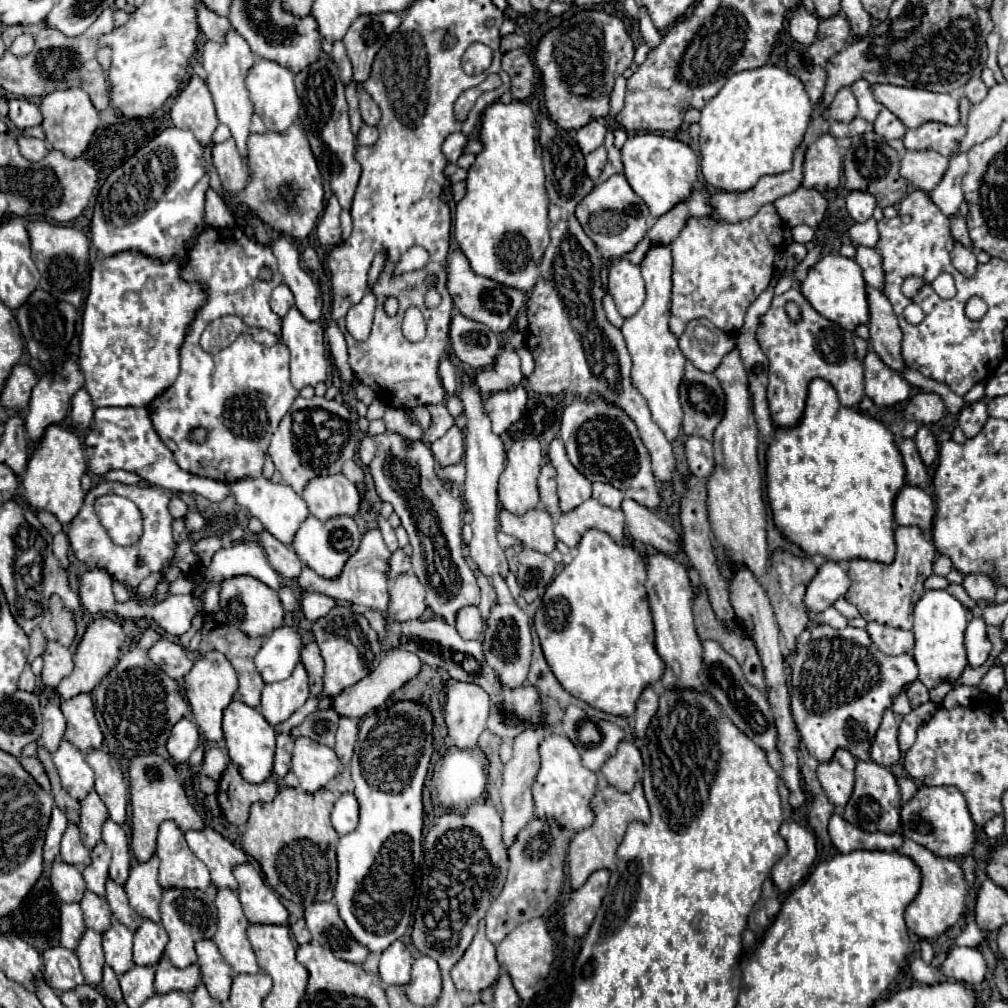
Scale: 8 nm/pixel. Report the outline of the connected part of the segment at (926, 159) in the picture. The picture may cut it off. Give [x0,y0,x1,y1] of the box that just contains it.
[901,152,949,192]

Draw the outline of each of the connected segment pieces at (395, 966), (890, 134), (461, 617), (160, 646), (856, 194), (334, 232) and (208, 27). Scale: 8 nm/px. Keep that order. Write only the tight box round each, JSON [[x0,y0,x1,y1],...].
[[379,940,413,984],[873,108,907,140],[455,606,483,640],[147,640,193,680],[845,190,875,222],[317,196,341,246],[197,2,231,42]]

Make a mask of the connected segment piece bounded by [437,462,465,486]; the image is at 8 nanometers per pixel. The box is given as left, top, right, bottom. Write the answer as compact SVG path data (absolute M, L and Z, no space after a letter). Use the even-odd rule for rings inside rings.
M459 462L455 466L439 468L437 474L439 474L439 478L451 478L451 480L455 480L459 486L465 482L465 466L463 466L463 462Z

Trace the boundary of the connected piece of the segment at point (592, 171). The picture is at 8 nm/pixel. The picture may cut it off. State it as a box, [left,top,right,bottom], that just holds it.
[585,146,607,182]

